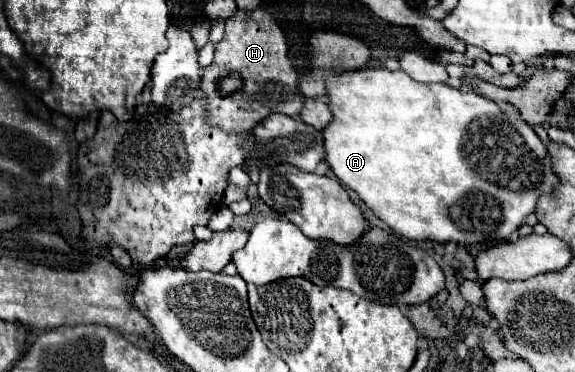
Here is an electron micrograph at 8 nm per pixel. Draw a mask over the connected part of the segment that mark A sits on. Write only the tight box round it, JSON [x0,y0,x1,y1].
[324,67,558,245]

